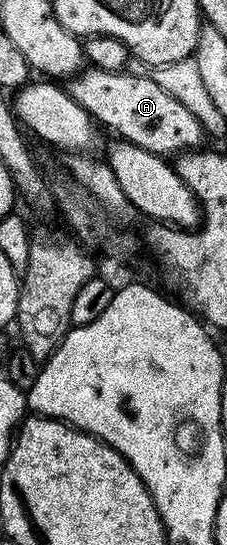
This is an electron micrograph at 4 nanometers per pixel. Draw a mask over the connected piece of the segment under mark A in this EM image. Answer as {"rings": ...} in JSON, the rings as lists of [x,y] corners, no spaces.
{"rings":[[[89,66],[68,81],[67,91],[102,129],[110,128],[120,139],[143,146],[143,150],[151,150],[156,156],[169,158],[186,150],[200,149],[203,129],[199,118],[195,118],[183,102],[171,98],[167,90],[151,82],[151,78],[129,75],[128,71],[108,72]]]}

